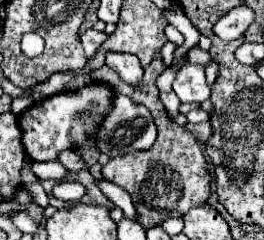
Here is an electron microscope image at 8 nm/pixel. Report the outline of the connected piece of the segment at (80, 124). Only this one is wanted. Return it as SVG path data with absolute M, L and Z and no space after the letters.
M94 81L76 93L56 93L50 95L24 113L18 115L18 125L22 131L22 145L32 161L58 161L58 155L66 149L78 149L86 141L96 141L96 129L100 121L108 115L114 101L112 85Z

